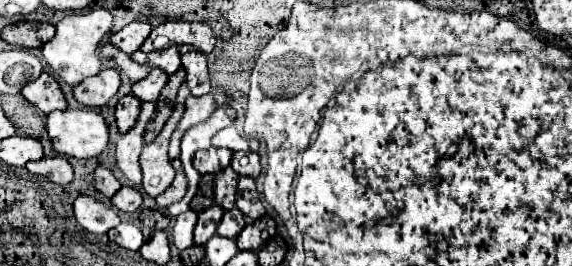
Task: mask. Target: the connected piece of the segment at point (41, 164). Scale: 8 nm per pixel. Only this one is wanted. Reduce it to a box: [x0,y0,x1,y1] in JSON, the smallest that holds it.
[27,156,73,186]

